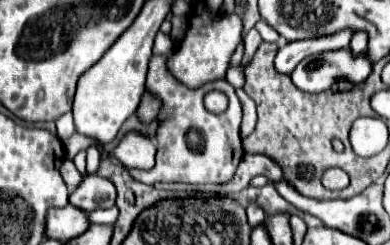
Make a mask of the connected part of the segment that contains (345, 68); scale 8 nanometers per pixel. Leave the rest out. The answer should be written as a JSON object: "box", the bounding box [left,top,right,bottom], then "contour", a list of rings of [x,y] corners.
{"box":[291,49,373,93],"contour":[[[339,49],[303,59],[291,73],[293,83],[309,93],[325,91],[333,83],[347,79],[349,83],[363,83],[373,71],[373,61],[365,53],[353,55],[351,49]]]}

